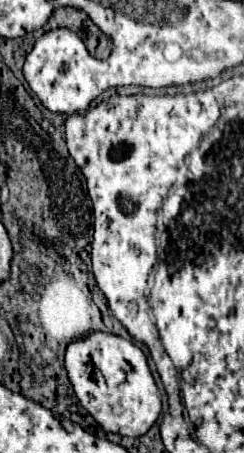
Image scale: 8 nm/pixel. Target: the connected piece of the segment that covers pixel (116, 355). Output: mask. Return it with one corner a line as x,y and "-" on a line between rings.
92,333
86,339
68,345
64,365
80,405
104,431
140,437
158,419
162,411
160,391
148,369
146,355
132,341
112,333

